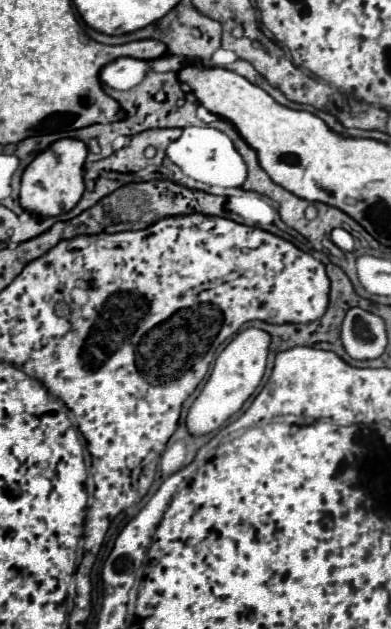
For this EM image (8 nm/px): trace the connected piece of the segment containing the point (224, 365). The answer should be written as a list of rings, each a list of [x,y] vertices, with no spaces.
[[[245,328],[227,344],[227,348],[215,360],[215,368],[213,368],[209,380],[205,382],[201,394],[189,408],[185,422],[187,422],[187,428],[191,434],[199,436],[199,434],[219,430],[219,426],[229,416],[233,416],[237,410],[241,410],[241,406],[257,390],[257,386],[265,374],[269,344],[271,344],[271,338],[267,338],[267,332],[261,328]]]

